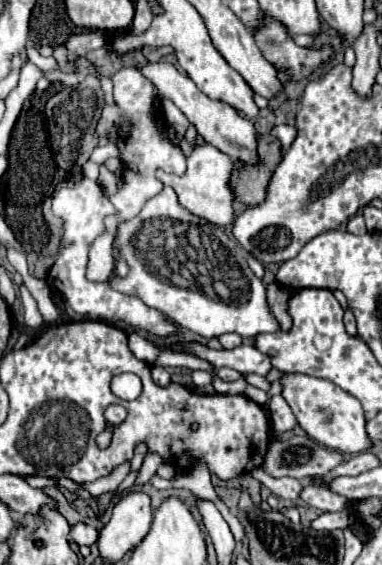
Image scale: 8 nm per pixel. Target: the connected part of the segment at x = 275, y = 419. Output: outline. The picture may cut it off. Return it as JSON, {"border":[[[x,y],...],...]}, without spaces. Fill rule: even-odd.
{"border":[[[281,395],[271,397],[267,403],[267,409],[269,409],[269,419],[271,419],[271,431],[275,435],[291,431],[297,425],[293,411],[289,409],[287,401]]]}

